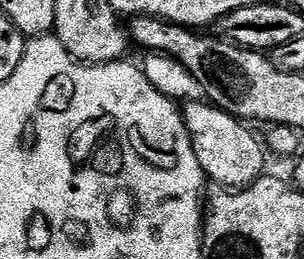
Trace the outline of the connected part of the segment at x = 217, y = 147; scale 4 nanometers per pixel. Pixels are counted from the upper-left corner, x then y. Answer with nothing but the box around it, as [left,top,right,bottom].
[182,99,266,191]

